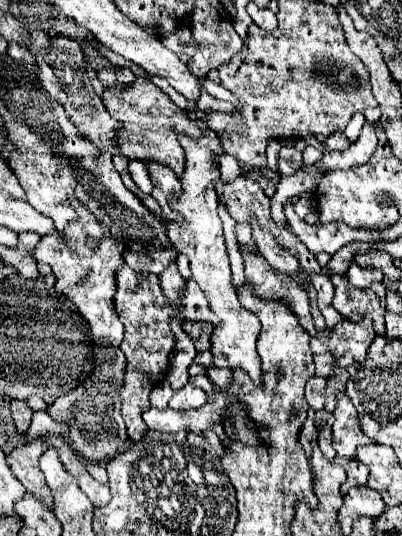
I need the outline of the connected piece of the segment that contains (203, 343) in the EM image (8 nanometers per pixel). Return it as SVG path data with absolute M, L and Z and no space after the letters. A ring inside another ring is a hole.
M185 321L183 323L183 329L191 335L195 349L197 351L205 351L209 349L209 331L213 329L211 323L199 322L199 321Z

